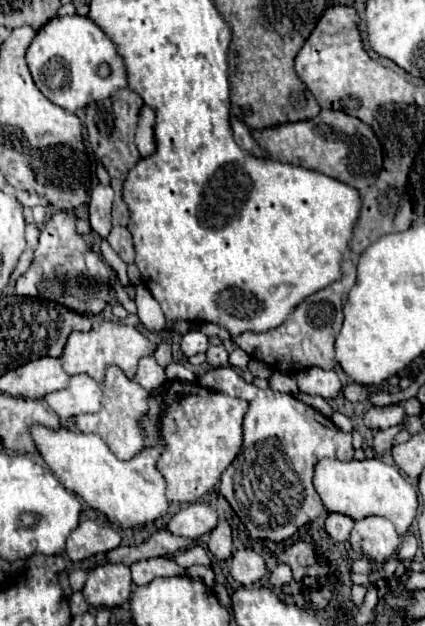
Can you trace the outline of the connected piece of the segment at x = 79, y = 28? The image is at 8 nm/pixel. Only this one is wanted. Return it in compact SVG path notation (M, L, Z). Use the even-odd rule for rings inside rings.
M58 16L48 20L44 28L40 28L26 50L26 62L32 72L34 84L38 90L54 104L64 110L86 108L94 100L110 98L118 90L128 86L126 64L118 54L116 44L104 34L104 30L90 20L88 16ZM106 62L112 68L108 78L98 76L98 66Z

